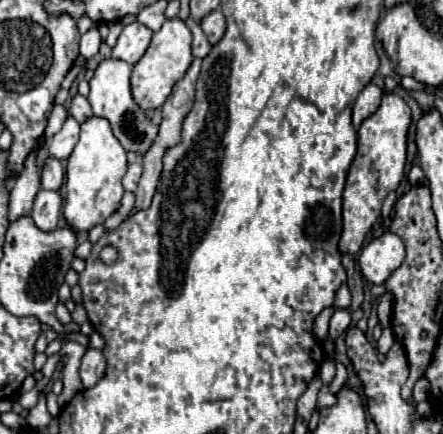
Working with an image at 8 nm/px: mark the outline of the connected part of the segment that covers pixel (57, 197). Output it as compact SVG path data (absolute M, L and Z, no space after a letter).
M40 191L32 207L32 219L42 231L52 231L58 225L62 195L58 191Z

